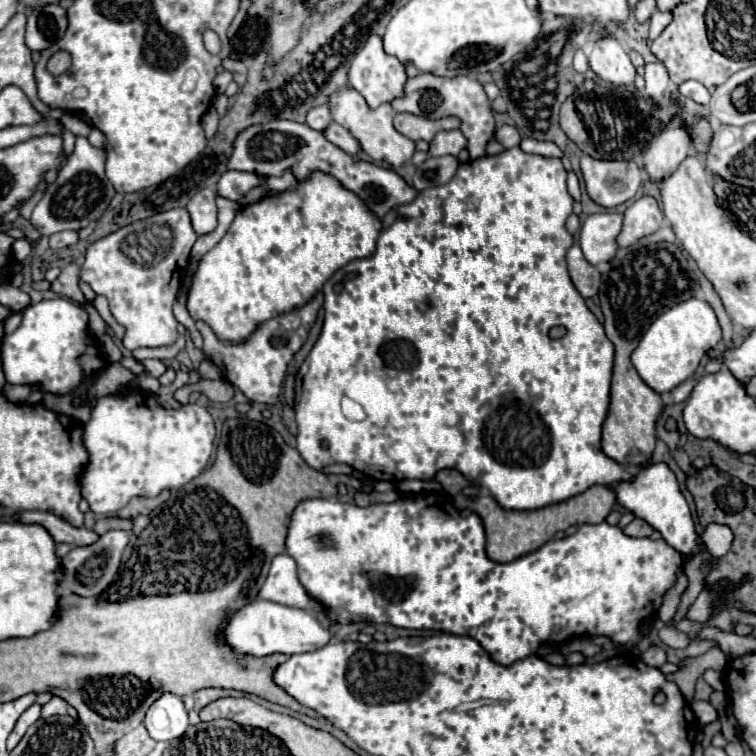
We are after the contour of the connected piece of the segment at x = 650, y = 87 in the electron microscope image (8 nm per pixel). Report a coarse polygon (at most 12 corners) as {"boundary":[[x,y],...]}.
{"boundary":[[660,60],[644,64],[644,88],[660,104],[670,82]]}

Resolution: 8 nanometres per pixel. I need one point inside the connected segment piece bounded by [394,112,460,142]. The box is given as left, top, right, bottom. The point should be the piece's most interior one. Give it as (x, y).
(414, 127)

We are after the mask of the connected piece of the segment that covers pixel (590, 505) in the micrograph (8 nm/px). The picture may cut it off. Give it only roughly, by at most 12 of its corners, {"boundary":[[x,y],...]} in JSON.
{"boundary":[[590,486],[538,510],[480,496],[486,554],[510,562],[574,524],[604,522],[616,502]]}

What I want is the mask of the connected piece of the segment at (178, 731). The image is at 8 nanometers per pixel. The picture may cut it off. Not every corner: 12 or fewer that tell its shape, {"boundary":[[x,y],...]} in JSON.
{"boundary":[[162,694],[146,712],[158,742],[184,736],[188,712],[178,696]]}

